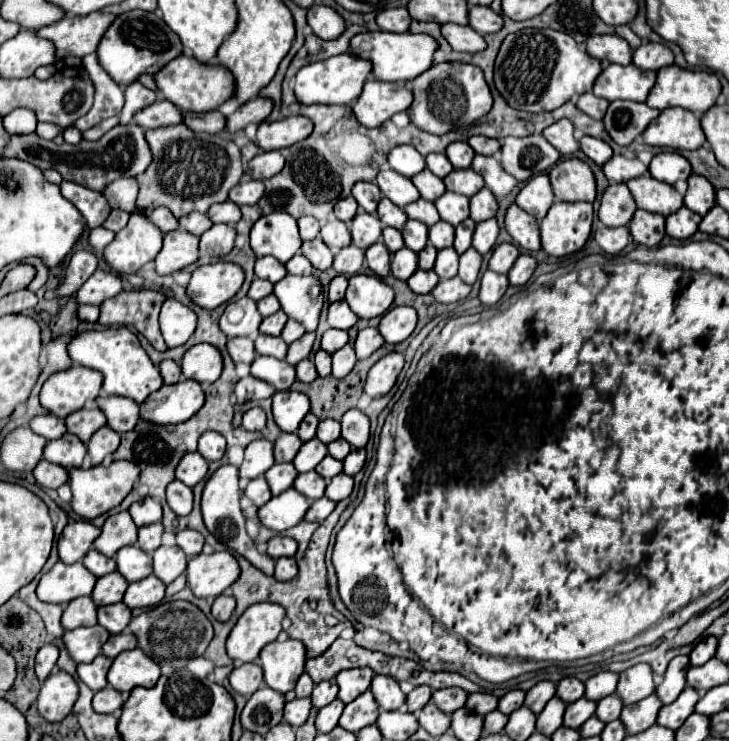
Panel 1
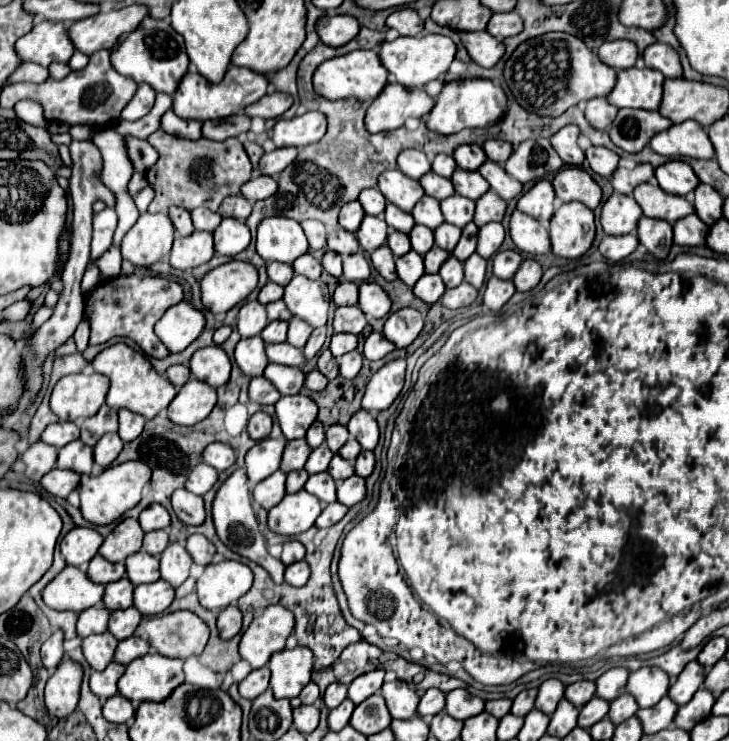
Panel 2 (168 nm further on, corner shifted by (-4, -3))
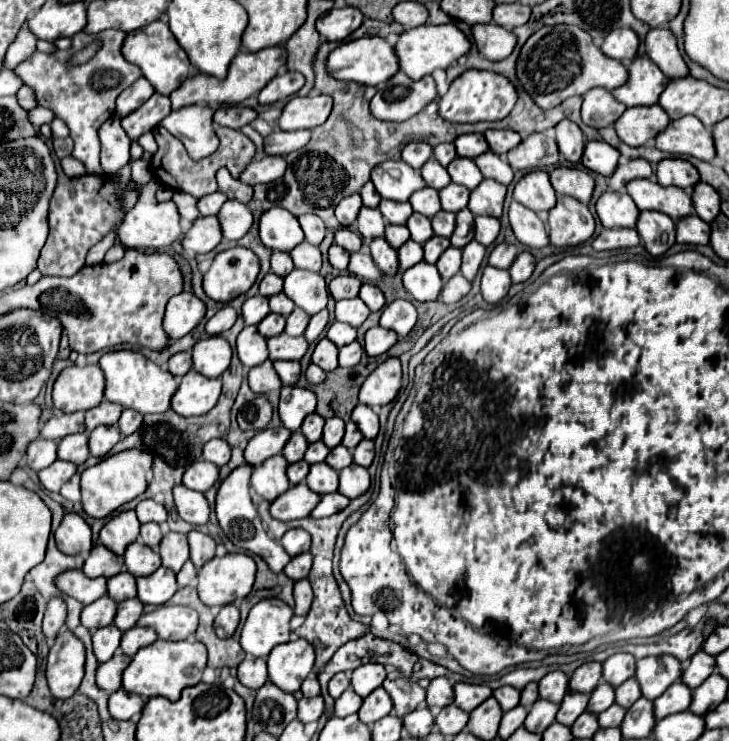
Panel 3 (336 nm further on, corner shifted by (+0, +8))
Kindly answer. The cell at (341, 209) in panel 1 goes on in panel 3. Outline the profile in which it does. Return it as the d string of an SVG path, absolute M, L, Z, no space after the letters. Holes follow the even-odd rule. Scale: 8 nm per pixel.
M351 194L351 196L347 196L345 200L341 200L337 204L335 216L337 216L341 226L351 226L355 222L359 210L361 210L361 196L359 194Z

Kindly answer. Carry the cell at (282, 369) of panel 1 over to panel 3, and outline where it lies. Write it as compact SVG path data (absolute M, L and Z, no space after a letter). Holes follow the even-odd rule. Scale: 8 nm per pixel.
M287 360L275 362L275 370L277 370L277 374L279 374L279 378L283 380L285 386L293 386L299 380L299 374L301 374L299 362L287 362Z

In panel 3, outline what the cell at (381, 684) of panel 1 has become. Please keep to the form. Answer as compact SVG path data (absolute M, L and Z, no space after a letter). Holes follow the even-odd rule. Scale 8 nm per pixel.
M395 670L387 674L383 688L387 690L387 694L391 694L391 700L399 718L413 712L421 702L425 702L425 690L419 684L405 678L403 672Z

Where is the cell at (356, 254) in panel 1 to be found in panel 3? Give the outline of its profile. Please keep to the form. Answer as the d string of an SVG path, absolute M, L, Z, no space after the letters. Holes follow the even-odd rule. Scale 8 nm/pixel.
M355 252L351 254L351 262L349 262L349 272L357 278L361 278L363 282L377 282L381 278L381 270L375 266L373 258L365 252Z

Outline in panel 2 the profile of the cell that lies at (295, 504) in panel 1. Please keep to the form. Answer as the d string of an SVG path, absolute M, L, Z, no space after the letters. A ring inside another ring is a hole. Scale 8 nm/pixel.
M305 489L285 495L279 505L269 509L269 529L279 535L299 535L307 531L321 513L321 503Z

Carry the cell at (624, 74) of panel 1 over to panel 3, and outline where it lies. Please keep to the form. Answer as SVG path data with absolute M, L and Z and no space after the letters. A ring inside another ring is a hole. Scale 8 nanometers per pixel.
M635 58L629 66L629 80L621 88L613 90L613 96L627 108L633 106L653 106L657 104L661 92L667 88L669 78L647 58Z

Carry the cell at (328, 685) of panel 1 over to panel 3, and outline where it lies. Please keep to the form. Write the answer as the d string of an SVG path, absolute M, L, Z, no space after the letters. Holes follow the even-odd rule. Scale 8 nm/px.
M335 674L329 682L329 694L333 698L339 698L349 688L349 684L351 684L351 680L349 680L347 674Z

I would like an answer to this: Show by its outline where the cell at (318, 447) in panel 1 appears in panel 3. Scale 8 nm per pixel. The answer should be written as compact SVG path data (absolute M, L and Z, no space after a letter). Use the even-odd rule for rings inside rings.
M319 440L319 442L309 444L309 448L307 448L307 452L305 452L305 460L307 460L309 464L325 462L327 454L329 454L329 448L323 444L323 440Z

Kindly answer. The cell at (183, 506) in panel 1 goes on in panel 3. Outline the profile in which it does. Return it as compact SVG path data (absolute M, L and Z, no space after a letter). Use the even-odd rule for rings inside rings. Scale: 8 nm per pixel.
M179 484L173 490L173 496L175 496L175 508L177 508L179 516L185 522L191 522L195 526L207 524L207 520L209 520L209 504L207 504L203 494L193 492L193 490L185 488L183 484Z

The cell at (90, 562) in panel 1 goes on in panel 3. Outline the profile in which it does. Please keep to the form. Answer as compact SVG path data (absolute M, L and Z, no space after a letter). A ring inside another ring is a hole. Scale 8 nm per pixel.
M95 544L89 558L85 560L83 572L89 578L111 578L123 570L123 556L117 556L115 552L103 548L103 544Z

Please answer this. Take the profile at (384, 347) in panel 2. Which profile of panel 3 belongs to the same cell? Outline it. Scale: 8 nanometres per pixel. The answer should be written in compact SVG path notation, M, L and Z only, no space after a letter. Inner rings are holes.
M375 326L367 330L365 334L365 352L369 356L381 356L385 354L393 344L397 342L397 334L391 330L385 330L381 326Z

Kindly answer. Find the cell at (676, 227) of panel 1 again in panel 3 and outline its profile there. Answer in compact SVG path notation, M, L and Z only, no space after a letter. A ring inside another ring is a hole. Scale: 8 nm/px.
M697 214L687 216L677 224L677 242L679 244L709 244L711 236L711 226L703 222Z

